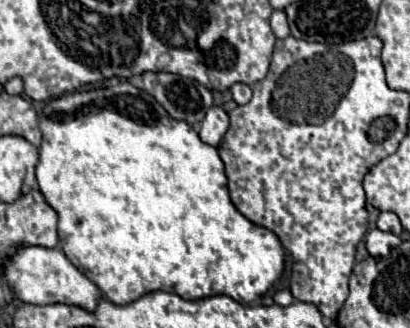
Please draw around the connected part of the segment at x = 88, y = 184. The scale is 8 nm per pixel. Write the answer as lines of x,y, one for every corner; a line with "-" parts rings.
121,80
115,86
109,88
97,88
97,90
81,90
73,94
65,94
59,98
53,98
47,102
39,116
39,128
43,132
43,142
39,148
39,164
37,164
37,184
41,194
45,196
47,204
57,212
59,216
59,244
65,256
85,274
93,284
97,284
103,292
103,296
113,304
131,304
133,300
139,300
141,296
149,292
169,292
177,294
183,300
201,300
209,296
229,296
241,304
253,302
257,296
265,294
271,284
281,276
283,264
285,264
285,250
279,242
279,238
253,222
249,222
231,202
227,192
227,178
223,172
223,162
217,154
217,150
197,136
197,132
181,122
181,120
169,120
169,114
153,96
147,92
135,88
127,80

